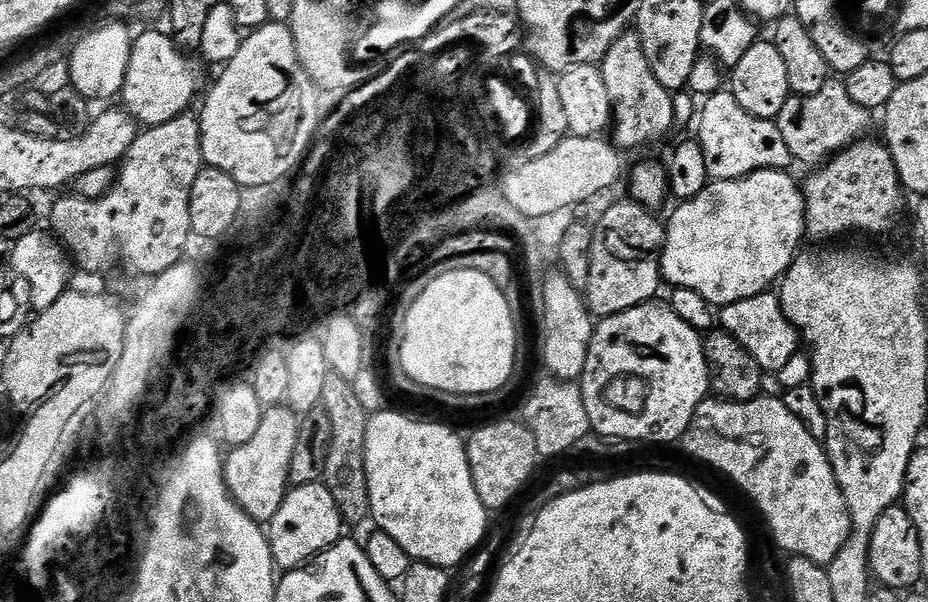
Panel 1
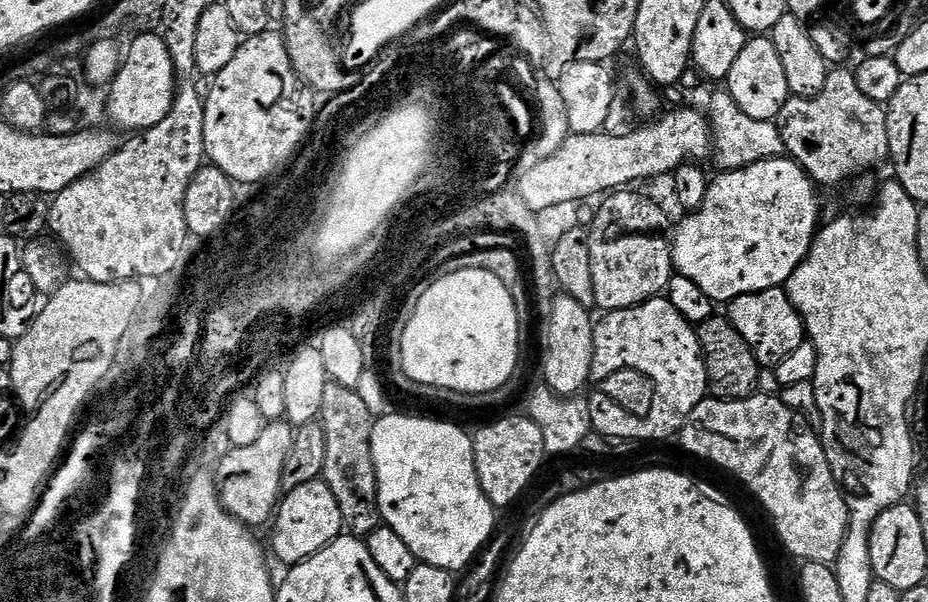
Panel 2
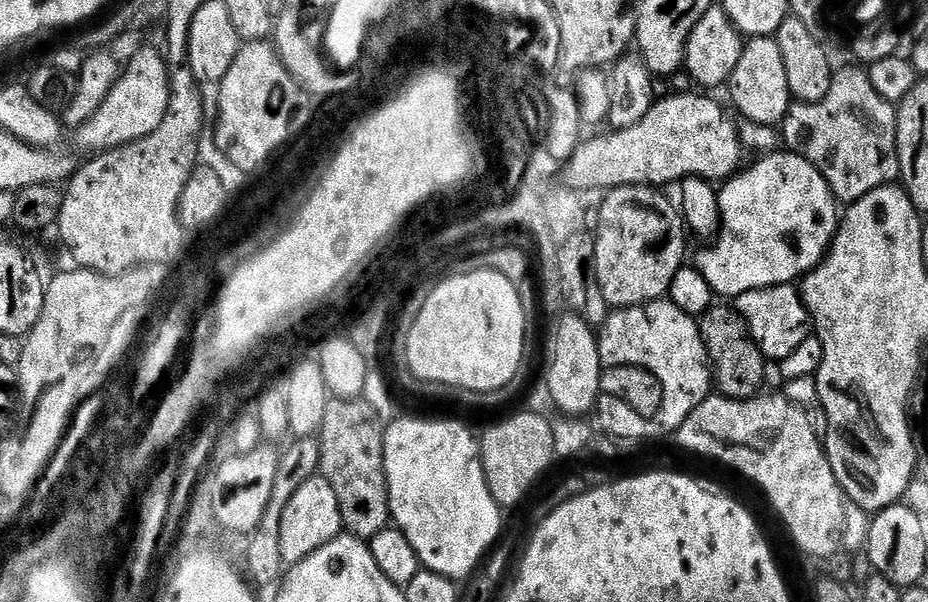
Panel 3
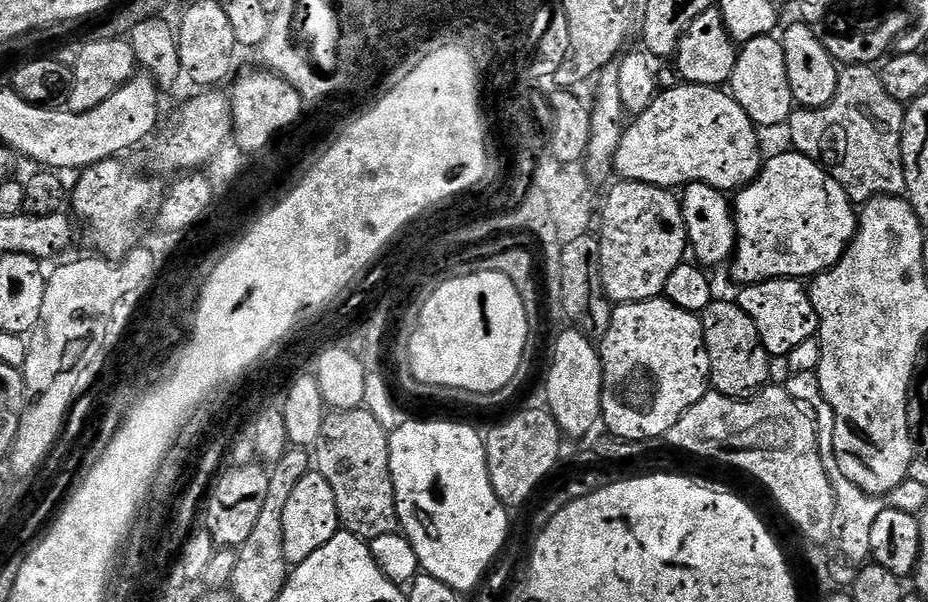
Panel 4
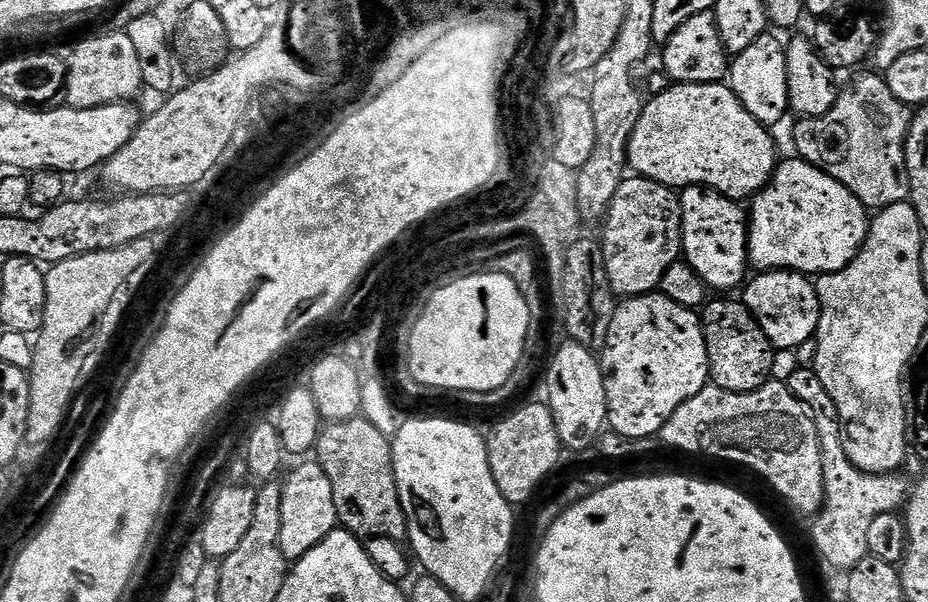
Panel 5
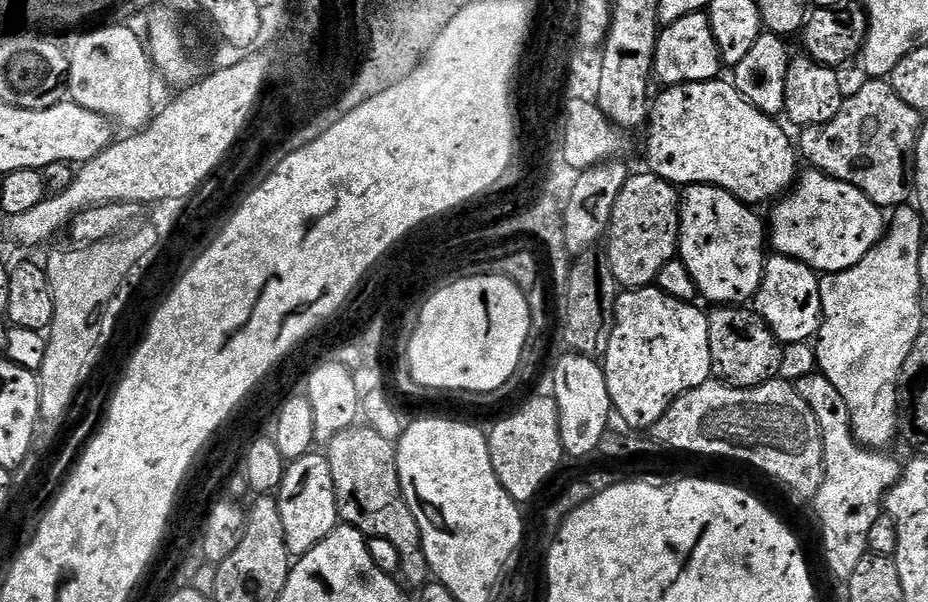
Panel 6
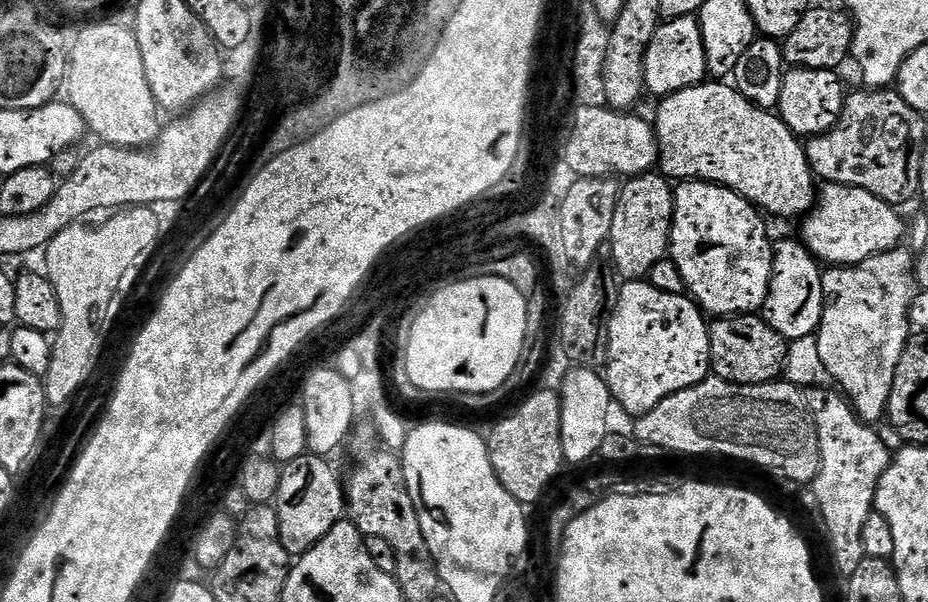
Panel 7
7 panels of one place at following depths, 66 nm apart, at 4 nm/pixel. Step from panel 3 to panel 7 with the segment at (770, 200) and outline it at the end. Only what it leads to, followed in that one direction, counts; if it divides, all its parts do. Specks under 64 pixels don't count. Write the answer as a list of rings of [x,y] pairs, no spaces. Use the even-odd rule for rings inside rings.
[[[825,183],[814,207],[803,217],[799,239],[817,260],[828,266],[857,264],[897,247],[904,236],[904,220],[891,204],[861,188]]]

